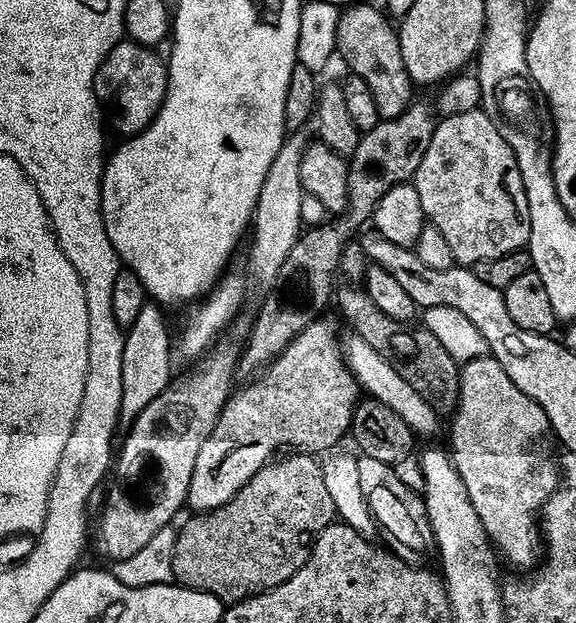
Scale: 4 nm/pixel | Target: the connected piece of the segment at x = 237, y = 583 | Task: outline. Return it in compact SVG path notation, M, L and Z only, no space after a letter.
M292 452L289 458L273 460L262 467L229 502L207 512L191 515L189 523L177 530L174 544L173 579L191 590L210 592L225 604L240 604L290 580L312 555L316 538L337 517L334 500L322 480L322 468L311 453Z

